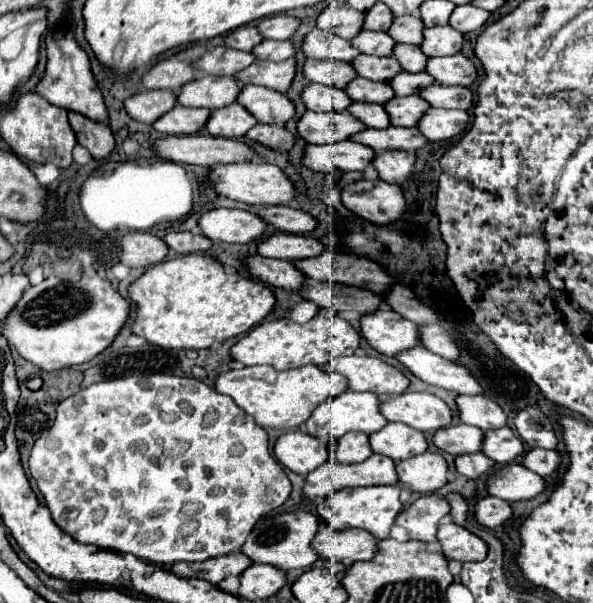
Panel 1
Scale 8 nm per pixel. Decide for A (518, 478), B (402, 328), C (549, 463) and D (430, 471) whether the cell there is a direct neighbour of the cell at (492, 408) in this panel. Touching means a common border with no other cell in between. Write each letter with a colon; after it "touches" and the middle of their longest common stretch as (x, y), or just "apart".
A: apart
B: apart
C: apart
D: apart

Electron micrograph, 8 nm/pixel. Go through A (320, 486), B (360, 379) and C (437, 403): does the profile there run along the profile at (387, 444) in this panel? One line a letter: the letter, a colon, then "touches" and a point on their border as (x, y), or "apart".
A: touches (386, 456)
B: apart
C: touches (408, 425)

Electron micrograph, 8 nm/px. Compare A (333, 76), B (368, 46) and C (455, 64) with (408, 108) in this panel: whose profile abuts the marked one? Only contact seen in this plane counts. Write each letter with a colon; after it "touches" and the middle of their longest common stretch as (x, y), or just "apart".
A: apart
B: apart
C: apart

